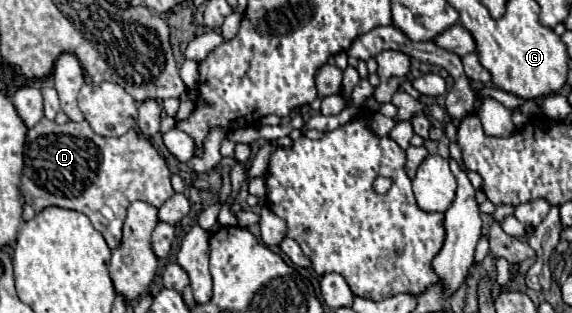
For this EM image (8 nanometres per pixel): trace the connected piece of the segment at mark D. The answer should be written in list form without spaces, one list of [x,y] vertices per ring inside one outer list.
[[[46,117],[26,135],[20,191],[36,213],[50,205],[84,213],[94,229],[102,233],[110,249],[120,245],[130,203],[146,201],[160,207],[174,195],[166,161],[144,135],[136,133],[136,129],[130,129],[122,137],[102,137],[94,133],[88,121],[58,125]]]

